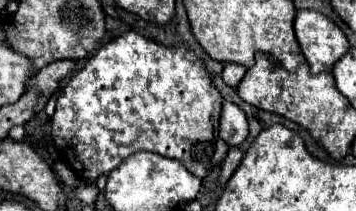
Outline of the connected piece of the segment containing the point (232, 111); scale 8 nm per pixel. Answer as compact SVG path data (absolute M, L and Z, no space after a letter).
M223 102L221 108L221 124L219 124L219 136L229 146L239 146L247 138L247 118L245 112L235 106L233 102Z

